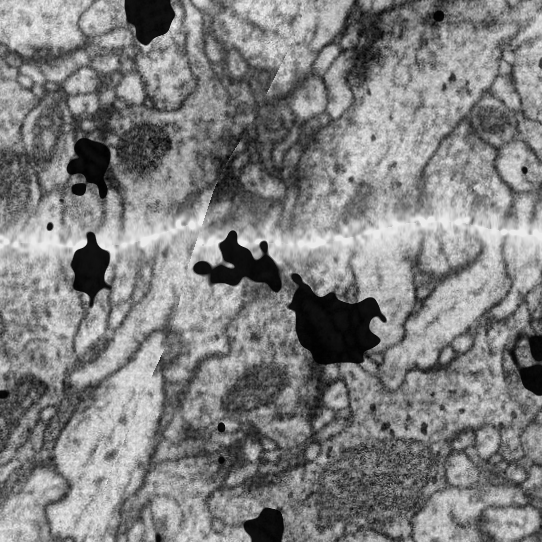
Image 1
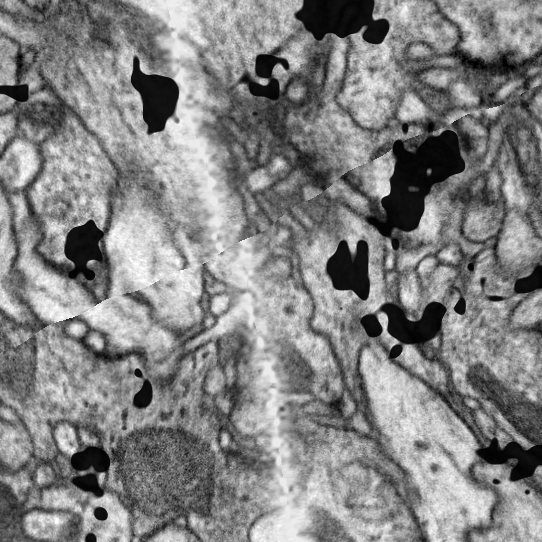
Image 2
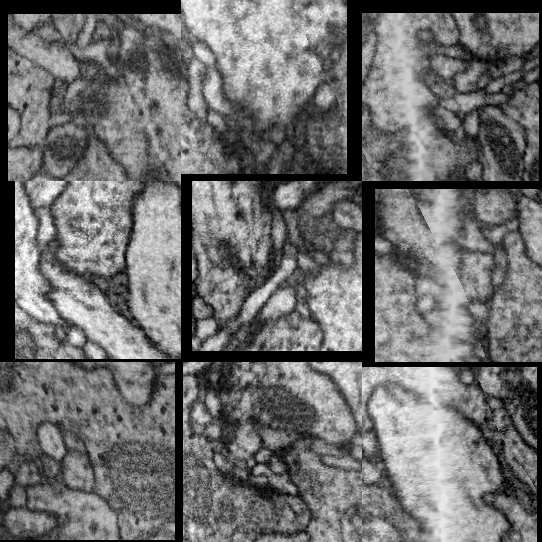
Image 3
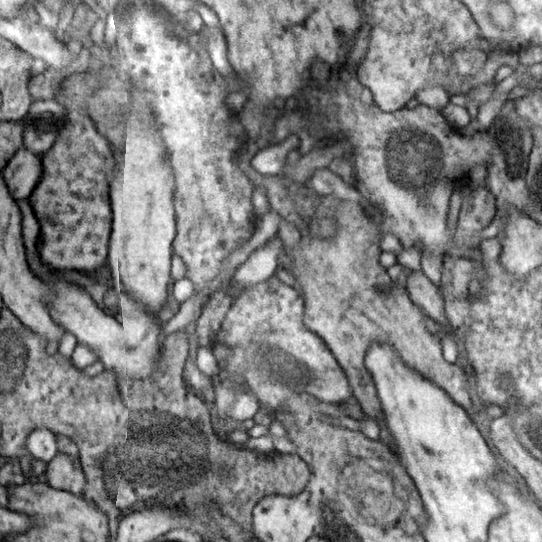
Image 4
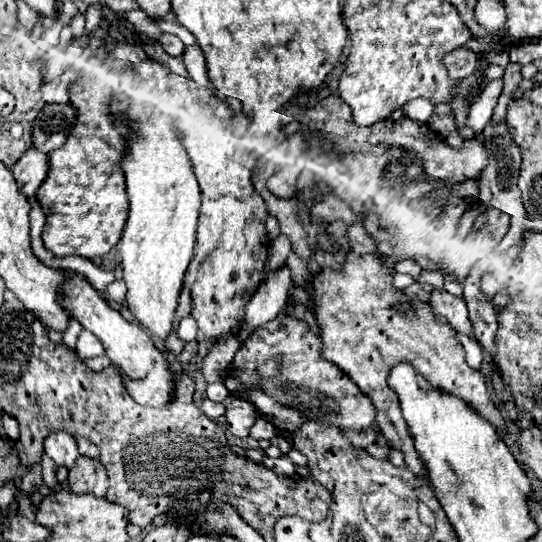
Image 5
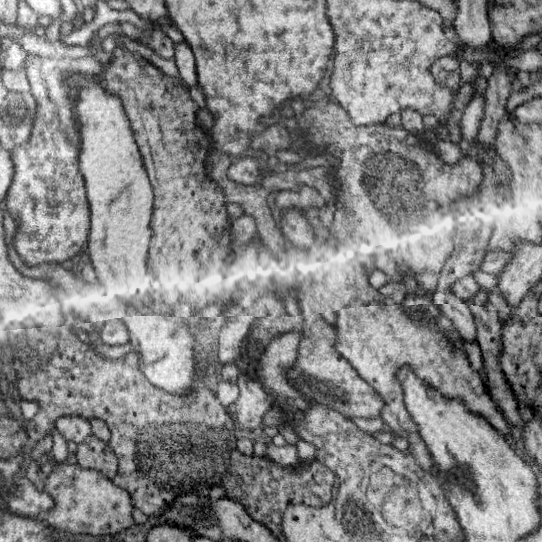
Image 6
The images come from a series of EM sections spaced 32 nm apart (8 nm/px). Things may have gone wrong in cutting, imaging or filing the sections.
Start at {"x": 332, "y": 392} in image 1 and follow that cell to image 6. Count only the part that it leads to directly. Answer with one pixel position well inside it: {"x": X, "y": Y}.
{"x": 227, "y": 394}

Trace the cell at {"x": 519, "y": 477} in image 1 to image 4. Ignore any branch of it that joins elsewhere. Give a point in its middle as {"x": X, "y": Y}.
{"x": 12, "y": 474}

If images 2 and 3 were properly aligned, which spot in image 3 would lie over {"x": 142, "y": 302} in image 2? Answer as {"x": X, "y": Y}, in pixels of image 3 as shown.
{"x": 133, "y": 324}

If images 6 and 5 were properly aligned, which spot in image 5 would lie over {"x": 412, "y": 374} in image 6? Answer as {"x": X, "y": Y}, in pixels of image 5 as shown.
{"x": 410, "y": 375}

